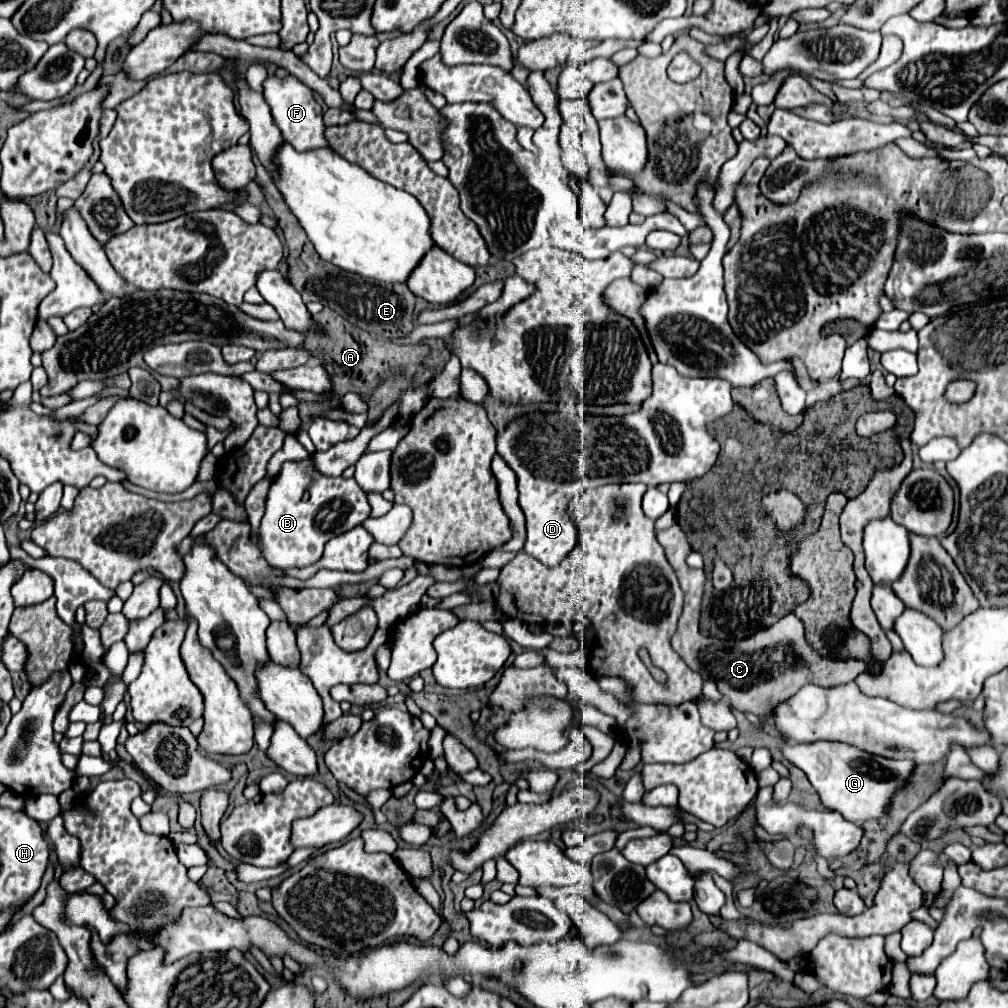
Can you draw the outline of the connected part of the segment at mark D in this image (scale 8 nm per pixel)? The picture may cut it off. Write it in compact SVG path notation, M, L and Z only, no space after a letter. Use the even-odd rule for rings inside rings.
M662 363L654 365L652 381L654 393L648 401L642 403L640 411L626 417L588 417L590 433L584 447L576 447L576 459L572 459L572 447L566 443L566 439L562 439L562 431L556 429L556 421L550 421L550 415L524 415L512 421L504 433L498 433L496 449L518 477L518 505L526 515L528 531L524 551L542 565L558 565L578 543L578 527L574 525L574 519L568 511L570 501L574 501L578 493L608 483L646 483L648 487L658 487L660 483L692 481L706 475L716 463L720 445L708 433L708 423L732 413L734 401L730 397L730 383L722 379L688 379L682 377L674 367ZM636 435L644 441L646 449L636 449Z

